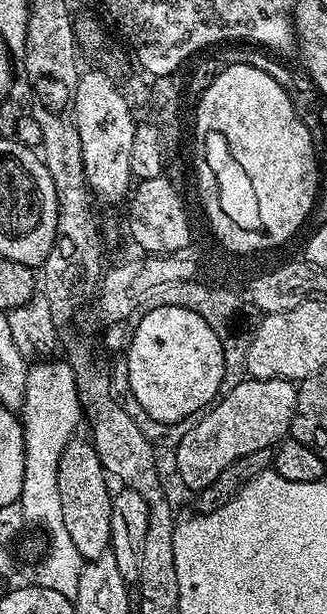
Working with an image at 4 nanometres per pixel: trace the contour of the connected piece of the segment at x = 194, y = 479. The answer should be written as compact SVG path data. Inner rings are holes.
M250 376L236 387L228 389L198 419L200 422L180 440L179 446L174 447L176 472L180 474L188 491L205 489L235 460L284 441L295 415L296 389L296 383L286 382L284 378L261 380Z

